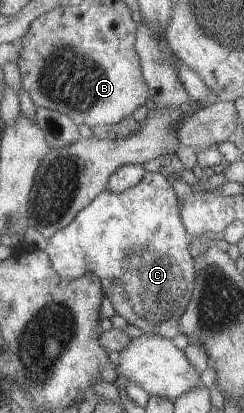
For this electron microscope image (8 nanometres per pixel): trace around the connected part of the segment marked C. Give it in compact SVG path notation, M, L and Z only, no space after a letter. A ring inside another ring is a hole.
M146 171L136 186L122 192L102 190L92 198L76 216L60 230L47 238L44 251L50 260L50 268L62 280L76 280L80 276L94 274L100 282L100 292L105 296L115 314L122 316L126 324L132 324L144 335L160 336L172 340L179 333L179 318L184 312L194 288L195 258L189 251L189 240L179 215L178 201L163 171Z

